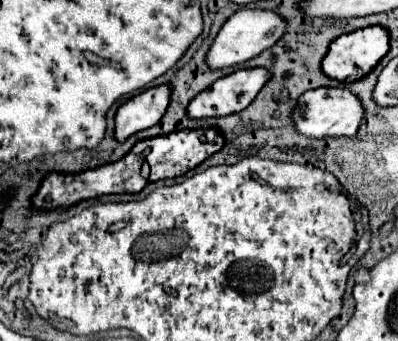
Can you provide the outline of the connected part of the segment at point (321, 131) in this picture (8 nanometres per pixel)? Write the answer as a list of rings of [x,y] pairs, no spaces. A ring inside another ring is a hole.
[[[320,87],[320,89],[312,89],[306,91],[300,99],[298,99],[298,109],[300,109],[300,117],[294,121],[296,131],[300,135],[312,137],[312,139],[328,139],[328,137],[354,137],[362,119],[362,105],[358,101],[356,95],[352,95],[346,89],[338,89],[338,87]]]

